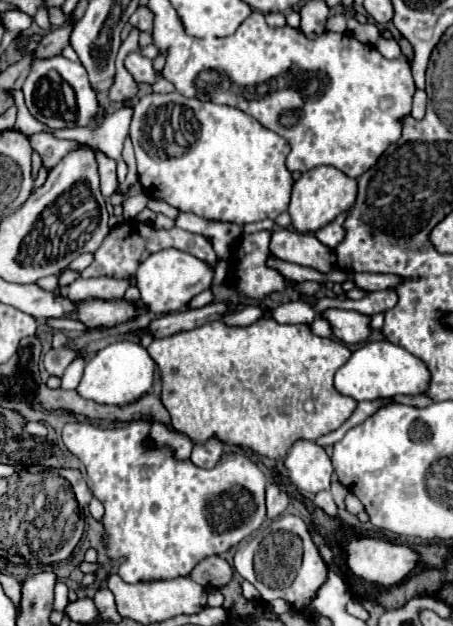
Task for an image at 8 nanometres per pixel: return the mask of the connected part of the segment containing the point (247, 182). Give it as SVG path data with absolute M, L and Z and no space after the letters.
M177 91L167 95L149 93L133 107L131 141L143 191L149 197L171 203L179 211L239 225L261 219L277 219L279 213L287 211L293 185L291 173L285 167L285 151L289 151L289 143L239 109L189 99Z

